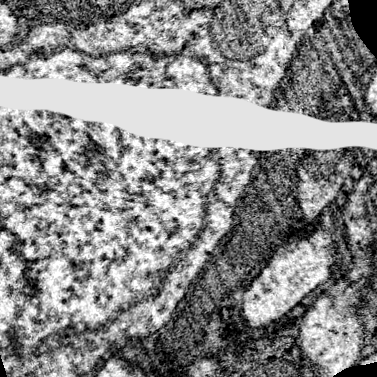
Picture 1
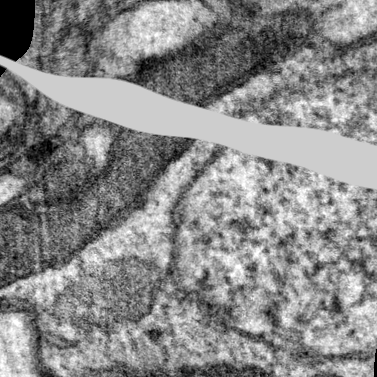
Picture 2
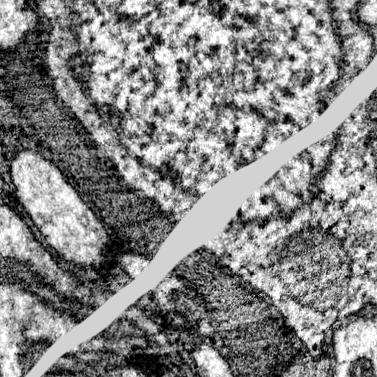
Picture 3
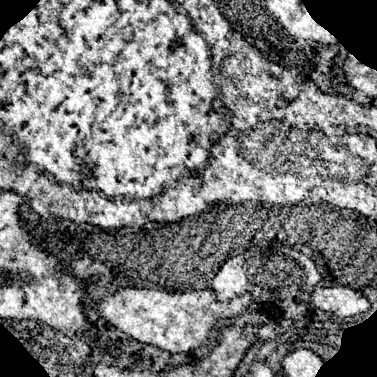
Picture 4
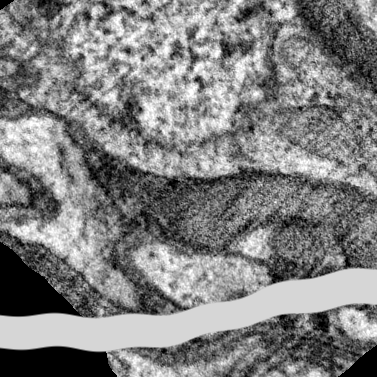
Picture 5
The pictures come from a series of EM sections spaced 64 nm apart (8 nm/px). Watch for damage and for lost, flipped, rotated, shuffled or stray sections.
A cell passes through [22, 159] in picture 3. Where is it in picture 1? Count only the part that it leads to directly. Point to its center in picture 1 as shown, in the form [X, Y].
[299, 267]

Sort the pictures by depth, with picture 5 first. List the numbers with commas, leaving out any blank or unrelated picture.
5, 4, 2, 1, 3

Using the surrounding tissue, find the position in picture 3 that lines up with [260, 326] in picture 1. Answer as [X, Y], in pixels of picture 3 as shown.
[17, 175]

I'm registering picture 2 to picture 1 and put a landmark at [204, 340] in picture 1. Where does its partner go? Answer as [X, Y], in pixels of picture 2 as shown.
[274, 13]

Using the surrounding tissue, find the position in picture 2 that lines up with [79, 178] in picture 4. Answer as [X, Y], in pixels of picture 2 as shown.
[283, 110]

